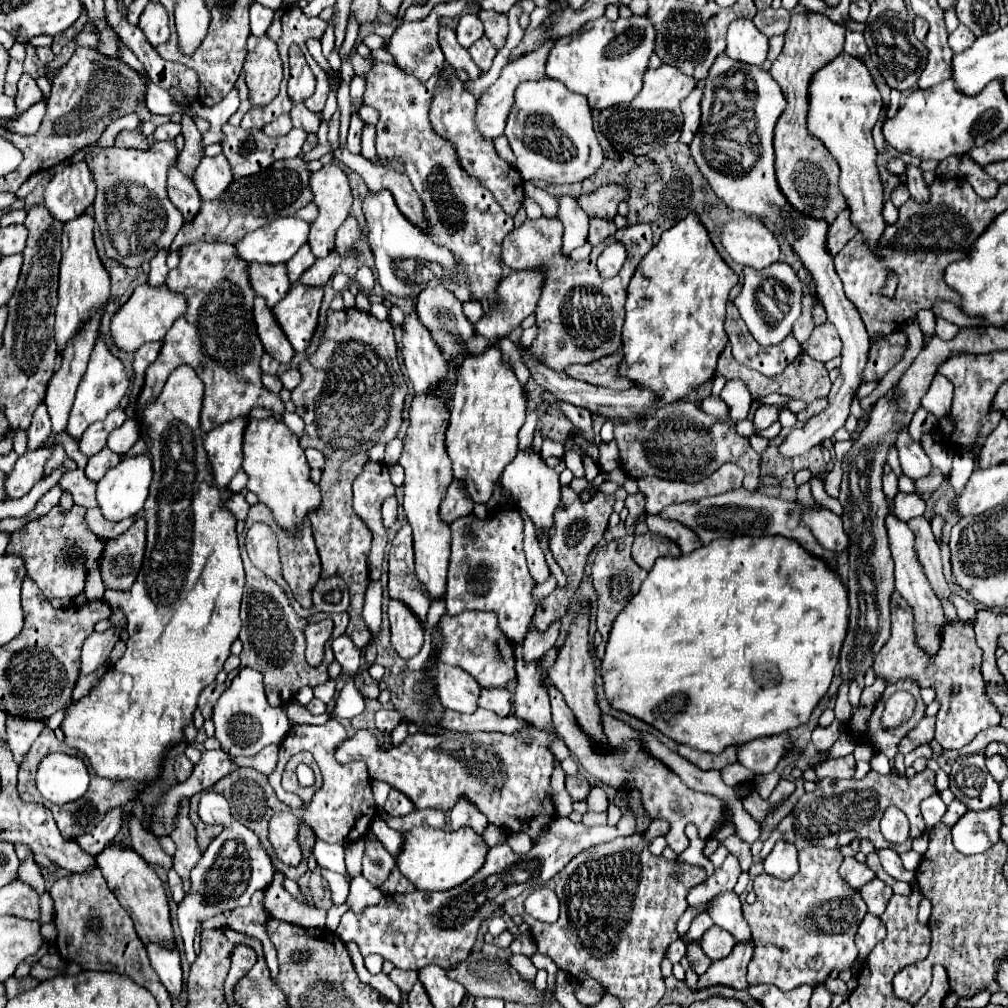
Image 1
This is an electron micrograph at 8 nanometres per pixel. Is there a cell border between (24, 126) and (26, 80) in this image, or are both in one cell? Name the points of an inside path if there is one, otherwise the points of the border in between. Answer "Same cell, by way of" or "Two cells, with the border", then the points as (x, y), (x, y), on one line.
Two cells, with the border (9, 120), (13, 121), (22, 116), (31, 106), (34, 106), (43, 99)

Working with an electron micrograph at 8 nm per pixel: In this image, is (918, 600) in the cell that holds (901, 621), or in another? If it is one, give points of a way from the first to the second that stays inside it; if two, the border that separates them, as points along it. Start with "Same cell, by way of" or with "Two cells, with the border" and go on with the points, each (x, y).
Two cells, with the border (896, 591), (899, 592), (900, 597), (905, 598), (907, 604), (912, 608), (912, 617), (914, 617), (915, 644), (925, 653)

